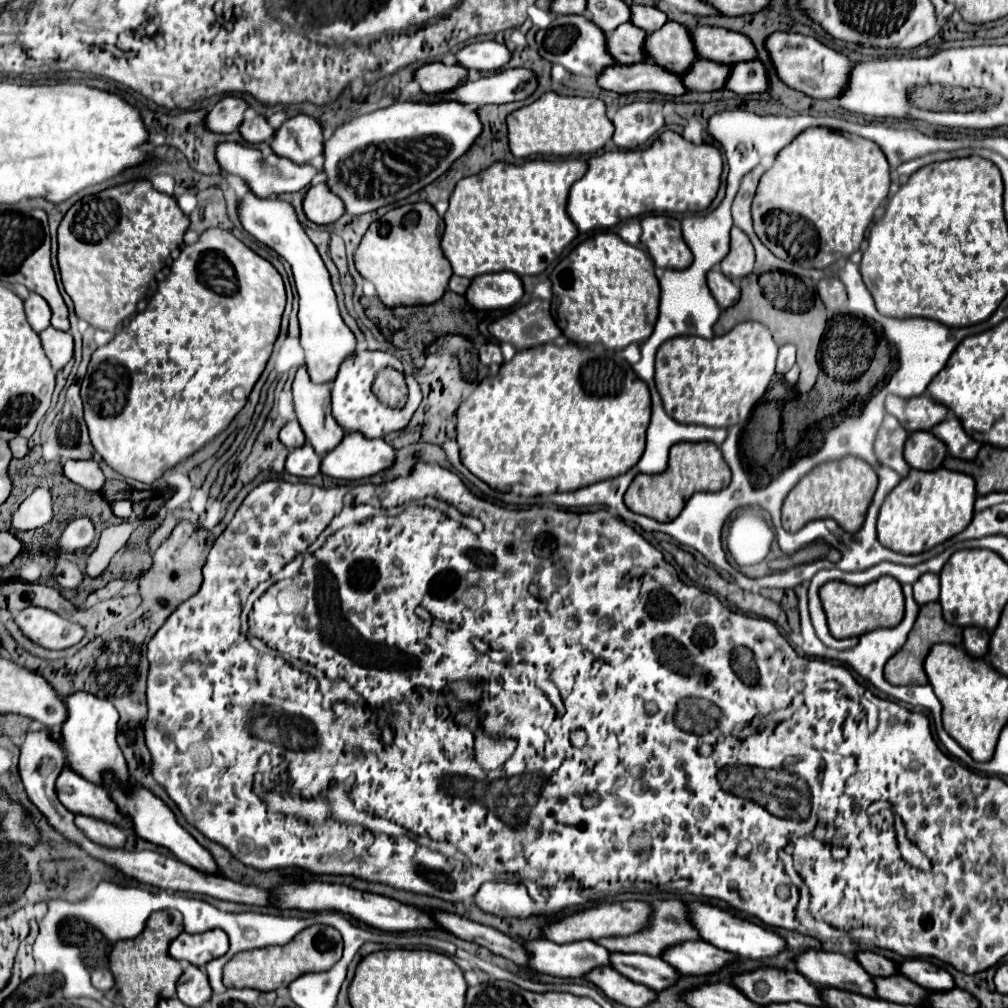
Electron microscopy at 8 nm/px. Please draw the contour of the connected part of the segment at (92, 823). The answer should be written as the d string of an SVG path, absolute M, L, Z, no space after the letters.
M78 814L74 822L96 844L104 844L108 848L122 848L126 842L126 830L122 830L118 824L84 814Z

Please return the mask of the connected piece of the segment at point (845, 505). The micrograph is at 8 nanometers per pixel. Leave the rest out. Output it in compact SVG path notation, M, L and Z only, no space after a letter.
M844 456L840 460L830 460L816 466L808 476L804 476L786 496L786 504L782 508L782 528L786 532L796 532L810 520L832 518L846 532L860 530L866 510L876 492L878 476L870 464L856 456Z

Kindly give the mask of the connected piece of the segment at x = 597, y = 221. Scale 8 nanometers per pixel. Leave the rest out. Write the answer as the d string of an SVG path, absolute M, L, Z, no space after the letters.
M668 130L644 150L612 150L592 156L586 174L570 188L566 212L578 232L612 228L642 214L700 212L714 200L720 174L722 156L716 146L692 144Z

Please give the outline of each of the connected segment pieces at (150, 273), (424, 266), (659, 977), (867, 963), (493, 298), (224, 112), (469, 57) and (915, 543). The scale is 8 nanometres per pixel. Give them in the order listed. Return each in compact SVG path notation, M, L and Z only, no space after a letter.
M148 180L126 182L104 190L100 196L84 196L78 200L58 226L58 267L64 290L72 298L78 318L98 330L116 332L116 328L136 312L138 302L146 296L150 282L164 266L164 260L170 256L172 248L182 244L188 224L190 220L178 208L176 200L168 194L156 192Z
M428 202L392 208L366 230L354 252L356 270L376 286L378 298L388 308L432 304L442 298L452 276L452 268L440 250L442 232L444 222Z
M612 952L612 968L622 976L630 978L632 982L644 984L656 992L668 988L678 978L678 972L670 964L660 958L642 954Z
M856 952L856 960L872 976L892 976L892 974L898 974L896 964L892 960L888 960L888 958L884 958L884 956L880 956L880 954Z
M498 272L476 276L464 296L468 304L476 310L496 310L514 306L522 298L522 294L524 288L516 274Z
M226 96L206 114L204 126L208 128L208 132L214 134L230 134L242 124L242 116L246 108L248 104L242 98Z
M494 40L470 44L456 54L458 64L480 72L500 70L510 62L510 58L512 58L512 52L506 48L506 44L500 44Z
M944 466L924 472L910 470L906 478L886 496L878 514L878 540L900 554L920 554L962 532L974 514L974 478Z

